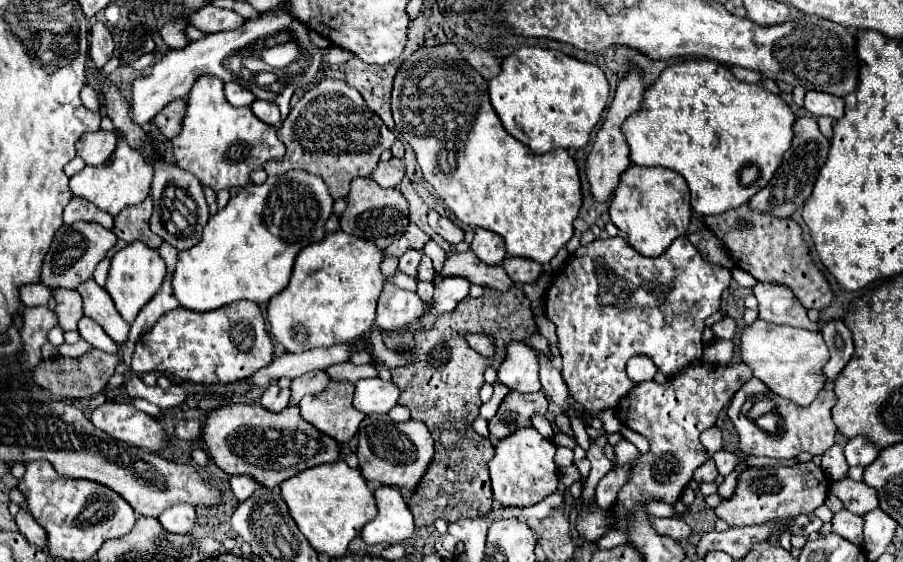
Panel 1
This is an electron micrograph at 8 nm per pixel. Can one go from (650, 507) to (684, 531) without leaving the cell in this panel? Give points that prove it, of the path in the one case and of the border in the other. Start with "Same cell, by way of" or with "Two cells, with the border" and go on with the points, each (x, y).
Two cells, with the border (649, 517), (671, 518), (678, 516)

